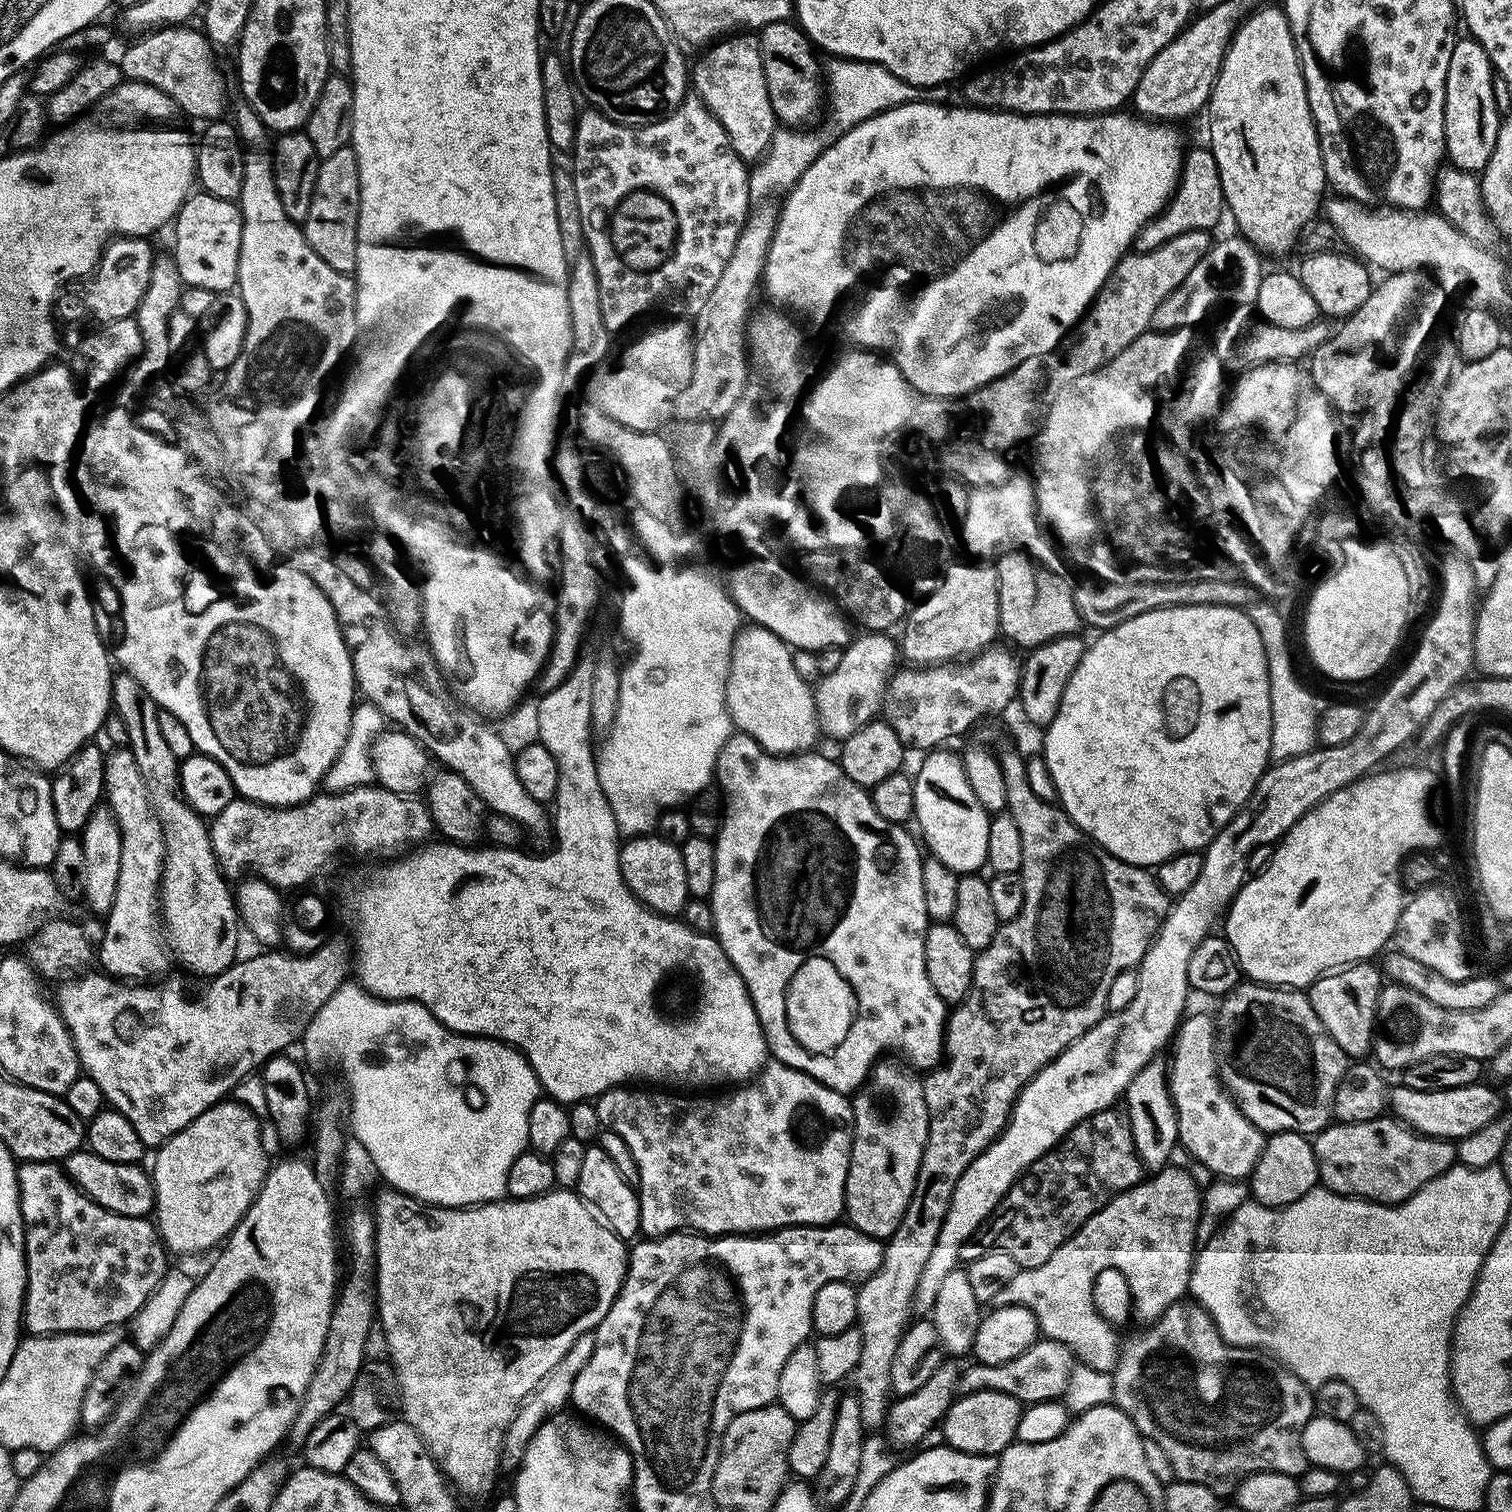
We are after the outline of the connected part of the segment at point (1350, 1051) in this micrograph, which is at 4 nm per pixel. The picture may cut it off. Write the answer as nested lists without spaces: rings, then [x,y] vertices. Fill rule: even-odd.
[[[1361,962],[1333,970],[1319,978],[1307,989],[1314,1014],[1326,1026],[1330,1038],[1342,1046],[1348,1056],[1359,1058],[1373,1051],[1376,1031],[1376,1003],[1382,987],[1382,972],[1375,963]]]

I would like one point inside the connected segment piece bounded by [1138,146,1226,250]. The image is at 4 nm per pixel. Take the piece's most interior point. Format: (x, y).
(1198, 203)

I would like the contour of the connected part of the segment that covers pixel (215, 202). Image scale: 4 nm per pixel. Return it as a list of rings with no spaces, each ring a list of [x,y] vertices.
[[[200,190],[189,195],[174,221],[176,237],[172,240],[170,255],[176,260],[178,274],[187,286],[202,286],[223,294],[236,288],[238,254],[242,246],[242,214],[239,203],[214,198]]]

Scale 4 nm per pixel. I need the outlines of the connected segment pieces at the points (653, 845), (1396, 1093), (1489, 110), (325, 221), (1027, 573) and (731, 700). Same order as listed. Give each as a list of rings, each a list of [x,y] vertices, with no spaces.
[[[645,834],[625,839],[620,845],[621,873],[626,886],[638,900],[654,912],[667,917],[679,917],[690,899],[686,886],[686,869],[682,866],[682,854],[677,845],[666,842],[655,834]]]
[[[1477,1082],[1461,1088],[1446,1090],[1414,1090],[1403,1086],[1393,1087],[1391,1115],[1403,1124],[1421,1132],[1423,1136],[1436,1136],[1439,1140],[1461,1140],[1466,1134],[1474,1134],[1474,1130],[1482,1130],[1494,1118],[1501,1115],[1502,1096],[1499,1091],[1487,1088],[1484,1082]]]
[[[1471,38],[1457,39],[1450,54],[1450,70],[1446,70],[1446,102],[1444,103],[1444,150],[1451,167],[1460,168],[1473,174],[1483,173],[1490,154],[1494,154],[1494,142],[1502,123],[1502,111],[1496,105],[1496,88],[1492,85],[1494,69],[1492,60],[1484,47]]]
[[[350,146],[342,150],[334,150],[334,154],[323,157],[320,169],[314,182],[314,194],[310,198],[310,211],[306,214],[302,225],[306,242],[310,242],[310,250],[322,258],[322,262],[334,266],[339,272],[355,273],[358,262],[358,218],[360,217],[360,175],[358,174],[358,158],[356,151]]]
[[[1004,550],[999,553],[1000,560],[995,561],[998,574],[998,618],[1000,632],[1008,640],[1013,640],[1023,650],[1031,650],[1050,642],[1054,638],[1075,636],[1082,628],[1082,621],[1078,614],[1078,606],[1074,602],[1074,588],[1059,571],[1052,571],[1038,566],[1037,561],[1025,551]]]
[[[744,626],[737,632],[732,643],[732,657],[728,667],[728,681],[724,700],[733,725],[745,732],[754,742],[758,742],[773,756],[795,756],[817,747],[816,739],[821,739],[820,722],[816,719],[816,697],[813,685],[798,678],[792,661],[793,649],[774,635],[770,630],[759,626]]]

